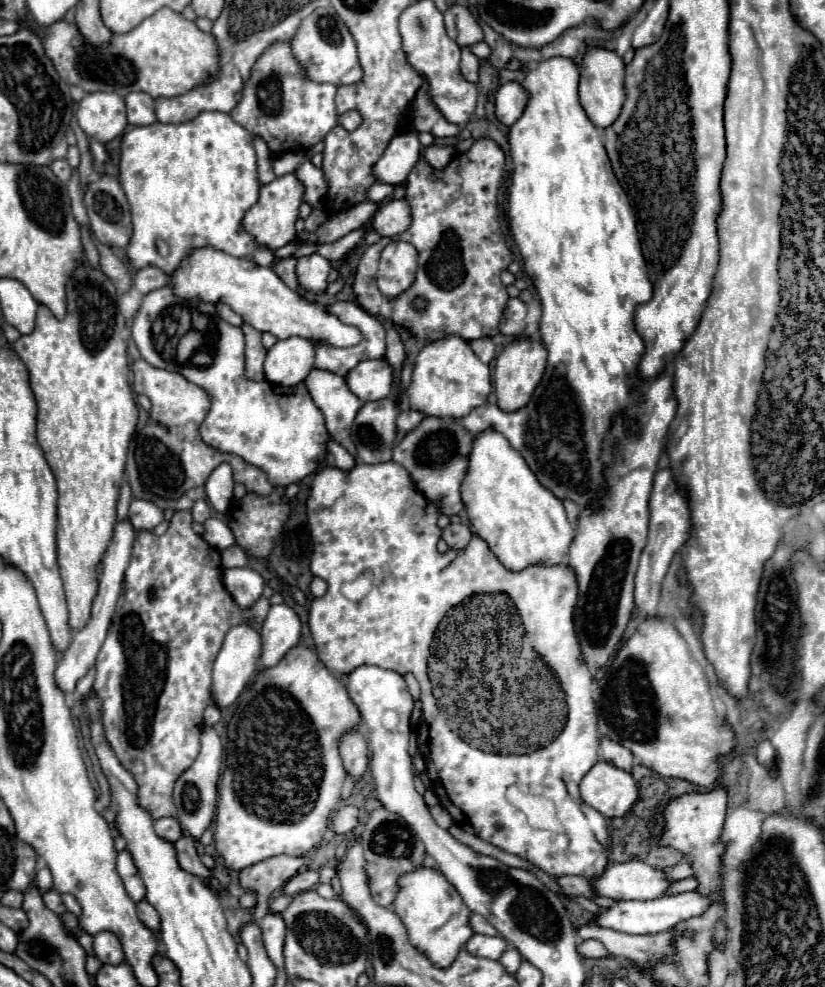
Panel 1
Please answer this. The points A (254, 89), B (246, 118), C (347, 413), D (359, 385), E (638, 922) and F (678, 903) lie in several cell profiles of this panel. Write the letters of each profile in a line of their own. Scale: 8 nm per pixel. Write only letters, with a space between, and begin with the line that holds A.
A B
C
D
E F

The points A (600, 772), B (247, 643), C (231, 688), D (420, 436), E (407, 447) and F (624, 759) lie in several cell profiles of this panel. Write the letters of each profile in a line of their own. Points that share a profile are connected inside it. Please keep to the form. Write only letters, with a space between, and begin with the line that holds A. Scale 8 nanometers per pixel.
A
B C
D E
F

